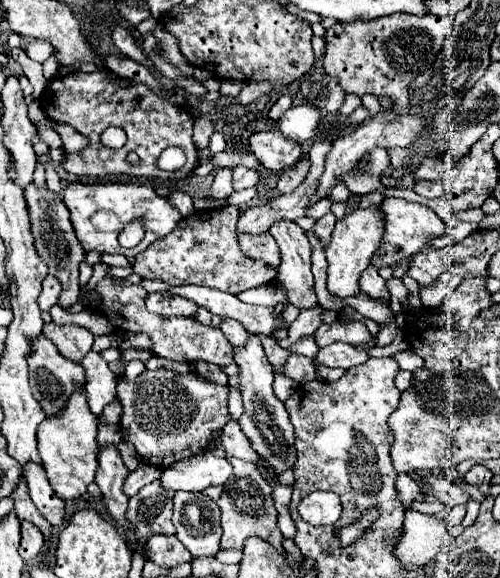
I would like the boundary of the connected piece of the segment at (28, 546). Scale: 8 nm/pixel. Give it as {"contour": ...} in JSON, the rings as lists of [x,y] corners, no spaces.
{"contour":[[[21,520],[21,544],[19,554],[23,560],[33,560],[43,548],[43,532],[29,520]]]}

